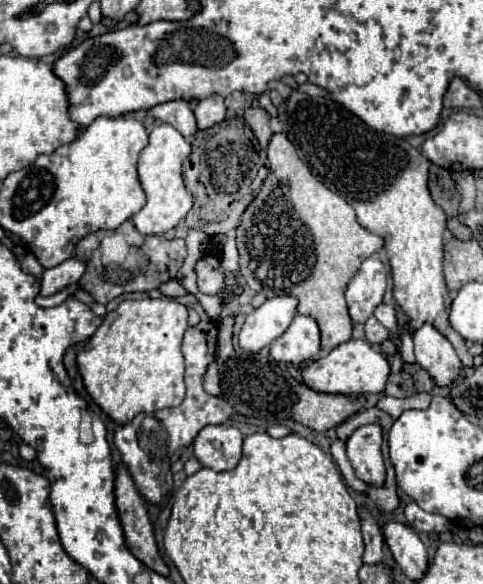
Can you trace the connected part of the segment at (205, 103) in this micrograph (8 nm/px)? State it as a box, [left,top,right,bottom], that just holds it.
[194,95,226,129]

